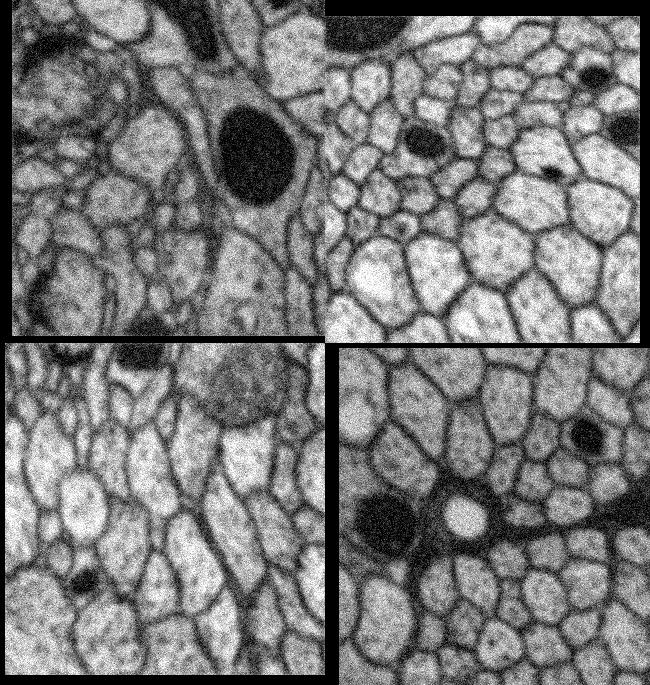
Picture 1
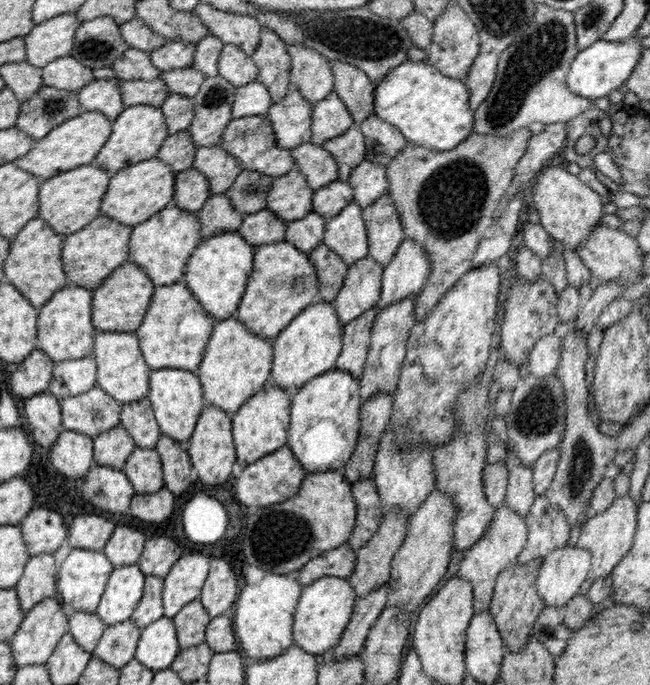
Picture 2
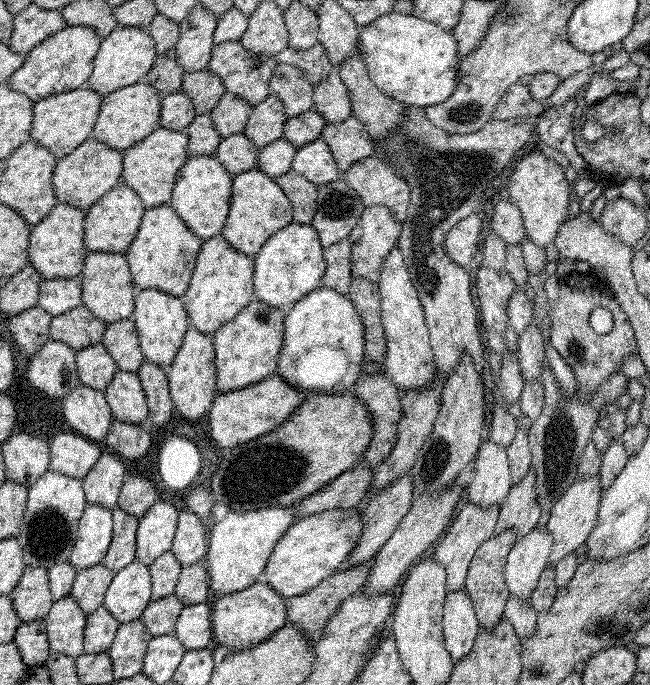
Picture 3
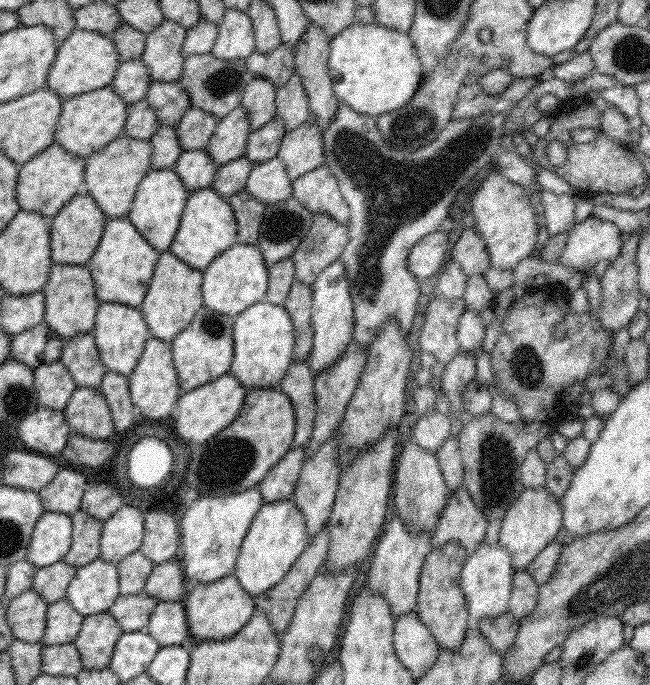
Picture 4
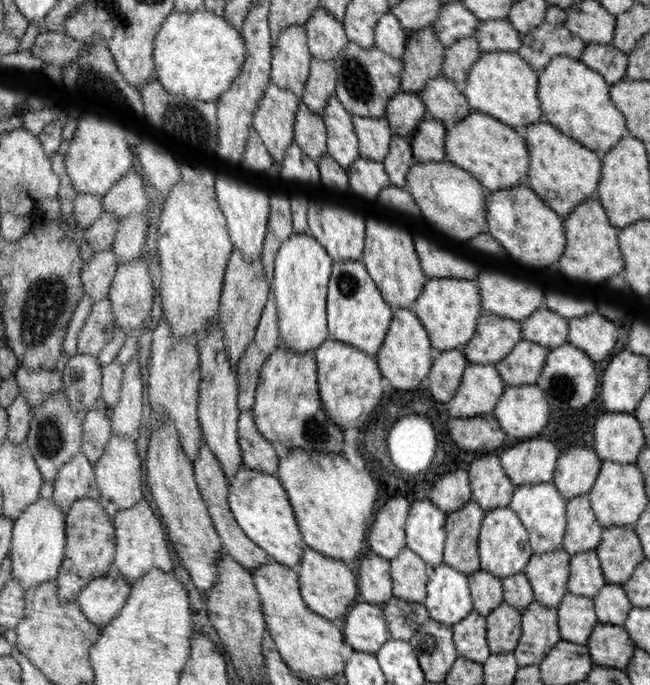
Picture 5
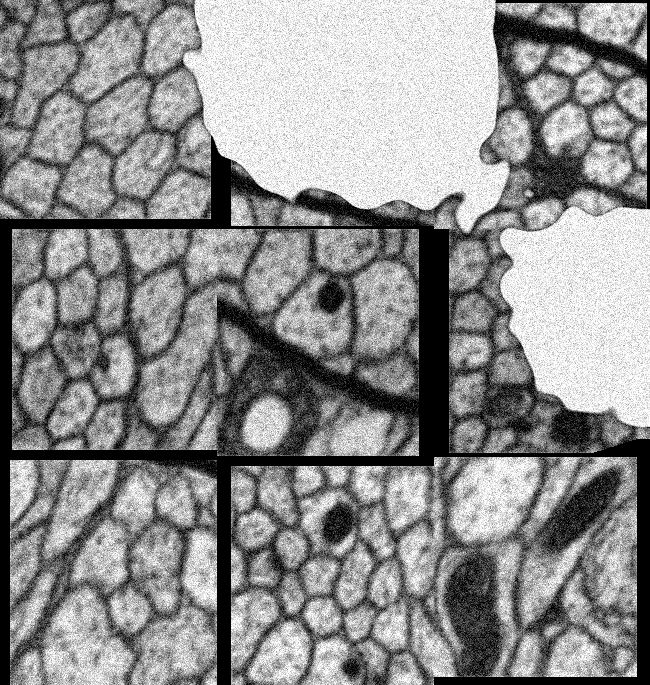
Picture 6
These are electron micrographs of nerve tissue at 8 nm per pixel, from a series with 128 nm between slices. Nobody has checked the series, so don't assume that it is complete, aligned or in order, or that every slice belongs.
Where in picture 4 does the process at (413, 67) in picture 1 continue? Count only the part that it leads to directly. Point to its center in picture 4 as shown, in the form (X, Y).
(213, 9)

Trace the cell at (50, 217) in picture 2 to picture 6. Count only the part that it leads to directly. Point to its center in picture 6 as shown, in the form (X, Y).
(118, 118)

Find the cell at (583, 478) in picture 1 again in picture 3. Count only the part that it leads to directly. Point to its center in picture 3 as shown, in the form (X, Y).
(96, 369)

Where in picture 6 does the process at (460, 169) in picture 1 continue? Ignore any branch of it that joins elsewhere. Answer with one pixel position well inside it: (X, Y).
(292, 549)

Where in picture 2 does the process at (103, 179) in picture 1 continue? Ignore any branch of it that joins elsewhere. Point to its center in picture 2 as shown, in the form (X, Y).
(610, 253)

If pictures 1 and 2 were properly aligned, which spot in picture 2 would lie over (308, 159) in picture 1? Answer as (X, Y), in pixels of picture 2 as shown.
(393, 199)

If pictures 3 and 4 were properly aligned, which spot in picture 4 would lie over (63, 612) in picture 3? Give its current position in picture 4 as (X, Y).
(16, 604)

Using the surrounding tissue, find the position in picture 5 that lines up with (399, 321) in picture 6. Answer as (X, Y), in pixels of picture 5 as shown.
(282, 297)

